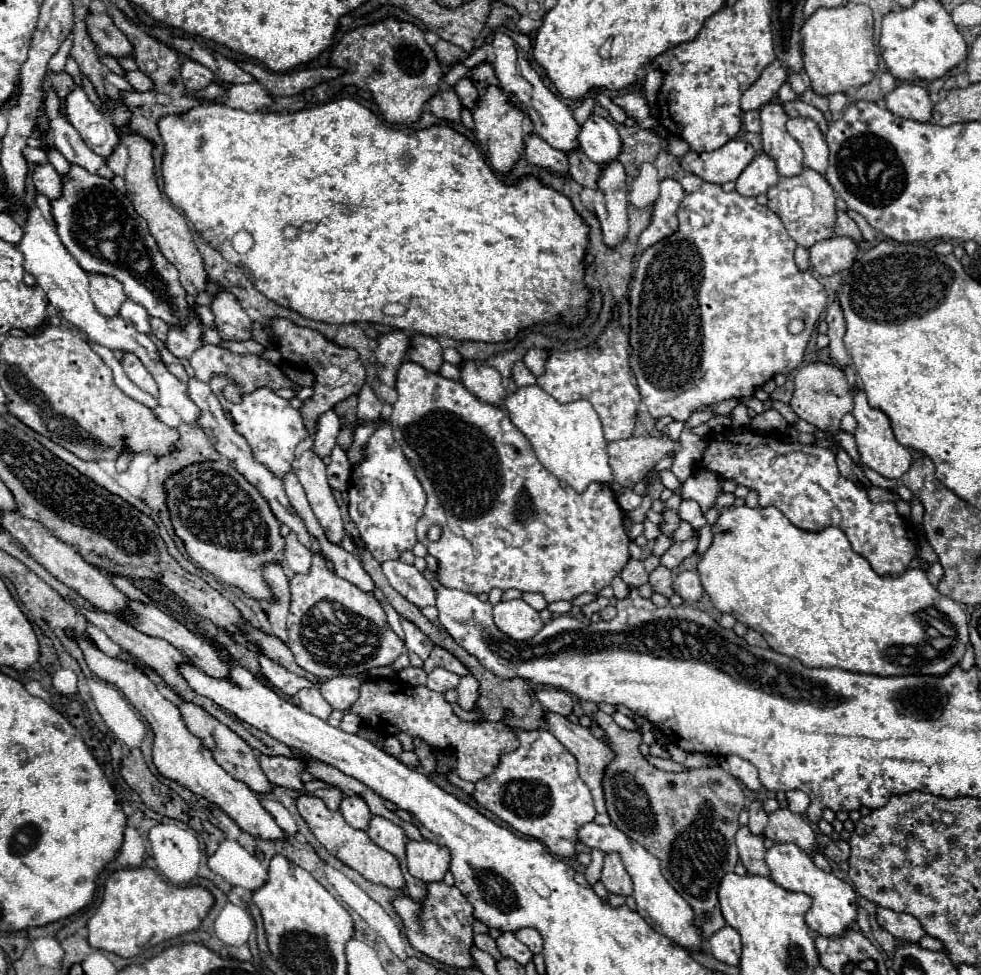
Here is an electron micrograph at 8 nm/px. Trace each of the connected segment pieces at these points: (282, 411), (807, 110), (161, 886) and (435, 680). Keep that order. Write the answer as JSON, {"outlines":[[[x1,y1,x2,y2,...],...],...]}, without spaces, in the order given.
{"outlines":[[[215,374,209,380,209,386,211,386,213,394,219,398,223,410,227,414,231,414,233,428,237,430,237,434,241,434,247,440,247,444,251,446,253,456,257,458,257,462,261,462,275,478,283,478,285,474,289,474,293,470,291,462,293,462,295,446,309,436,309,432,303,424,303,416,299,414,299,410,291,408,289,400,283,400,271,388,265,388,265,386,243,394,237,404,229,402,223,396,223,388,227,384,233,384,233,380,225,374]],[[801,100,784,102,783,108,790,117,803,116,803,118,811,118,811,120,815,120,815,122,819,124,819,128,821,128,823,132,827,130,827,122,825,122,823,114,821,114,817,108,809,106,809,104,801,102]],[[147,866,117,870,105,880,103,902,87,922,87,940,91,948,131,958,149,946,199,928,211,906,213,896,201,886,173,886]],[[435,668,435,670,427,676,427,688,437,690,437,692,447,692,447,690,459,686,459,678,461,678,461,676,453,674,453,672,449,672,449,670]]]}

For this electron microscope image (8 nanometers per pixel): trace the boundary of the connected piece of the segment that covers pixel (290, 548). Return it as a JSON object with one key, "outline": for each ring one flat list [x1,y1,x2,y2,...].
{"outline":[[291,532,287,538,287,546,285,546,285,562,287,566,295,572,295,574,307,574,309,568,311,568,311,558,313,558,313,552,309,548,305,548,297,536]]}

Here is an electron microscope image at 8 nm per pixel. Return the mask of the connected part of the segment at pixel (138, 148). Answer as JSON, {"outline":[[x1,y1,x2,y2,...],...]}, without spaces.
{"outline":[[125,134,125,138,121,138,121,142,129,150,129,166,127,166,127,174,125,174,129,200,133,202,137,214,147,220,149,230,155,236,163,256,179,270,179,280,181,280,183,288,187,290,187,294,197,296,197,294,205,292,207,272,203,268,203,256,199,254,199,250,197,250,197,246,193,242,193,236,189,232,189,226,187,226,185,218,169,202,163,202,163,196,161,196,159,188,157,188,155,172,153,172,153,156,151,156,153,146,151,146,151,142,141,138,139,134]]}

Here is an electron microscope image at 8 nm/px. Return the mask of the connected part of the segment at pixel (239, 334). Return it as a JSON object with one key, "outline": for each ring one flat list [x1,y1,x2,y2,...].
{"outline":[[221,290,215,296,211,310,215,314,217,332,223,340,251,340,251,318,239,306,233,294]]}

